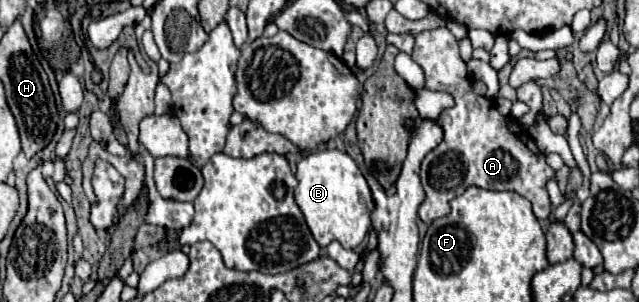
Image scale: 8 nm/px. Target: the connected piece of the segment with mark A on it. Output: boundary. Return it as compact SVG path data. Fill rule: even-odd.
M446 26L419 33L415 37L412 59L426 73L426 89L448 91L456 105L444 109L438 117L444 129L442 143L432 149L422 161L422 185L426 201L420 207L420 219L430 225L434 219L450 213L450 199L462 195L468 187L476 185L492 191L514 191L532 203L538 219L548 219L552 203L546 191L546 183L556 177L548 167L544 153L534 145L528 131L518 127L518 121L504 117L492 101L472 91L472 77L468 77L466 63L458 57L458 41Z

